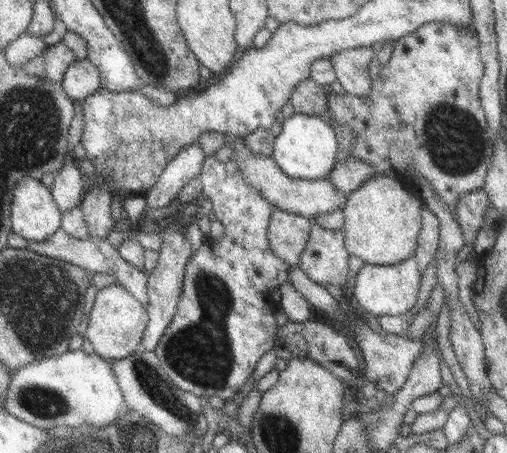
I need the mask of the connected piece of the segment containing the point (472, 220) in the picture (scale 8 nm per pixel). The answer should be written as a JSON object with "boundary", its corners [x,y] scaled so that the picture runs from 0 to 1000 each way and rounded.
{"boundary":[[[949,417],[905,430],[893,472],[901,494],[907,497],[917,539],[933,545],[931,536],[941,512],[955,499],[953,475],[964,455],[964,437]]]}

